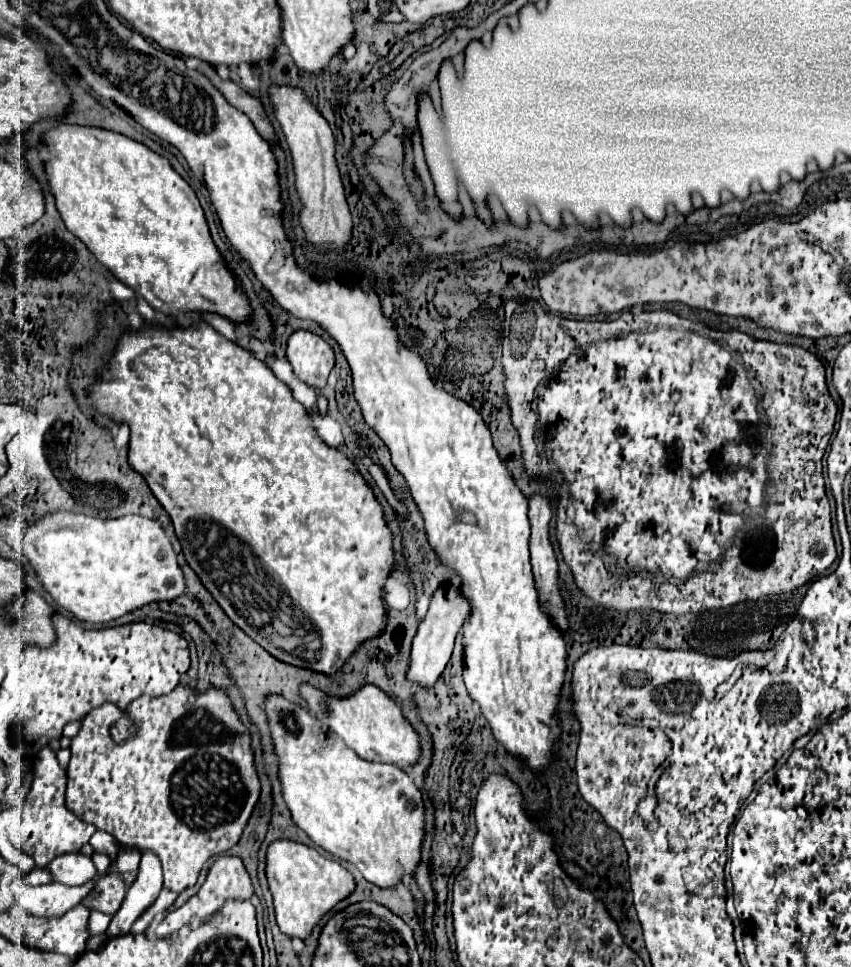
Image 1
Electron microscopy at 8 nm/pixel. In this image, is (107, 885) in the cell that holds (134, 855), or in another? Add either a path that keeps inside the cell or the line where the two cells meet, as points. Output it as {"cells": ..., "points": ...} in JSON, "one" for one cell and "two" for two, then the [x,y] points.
{"cells":"two","points":[[96,877],[100,878],[102,876],[110,875],[114,872],[121,874]]}

